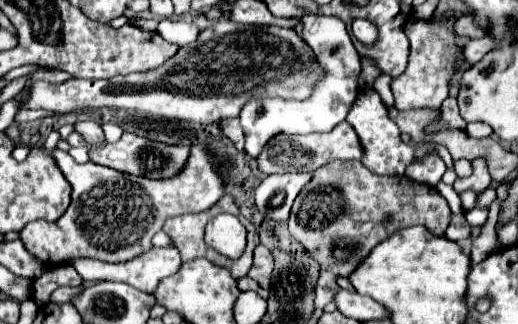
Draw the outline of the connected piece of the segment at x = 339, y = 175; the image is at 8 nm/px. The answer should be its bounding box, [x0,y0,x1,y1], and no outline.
[288,160,450,308]

